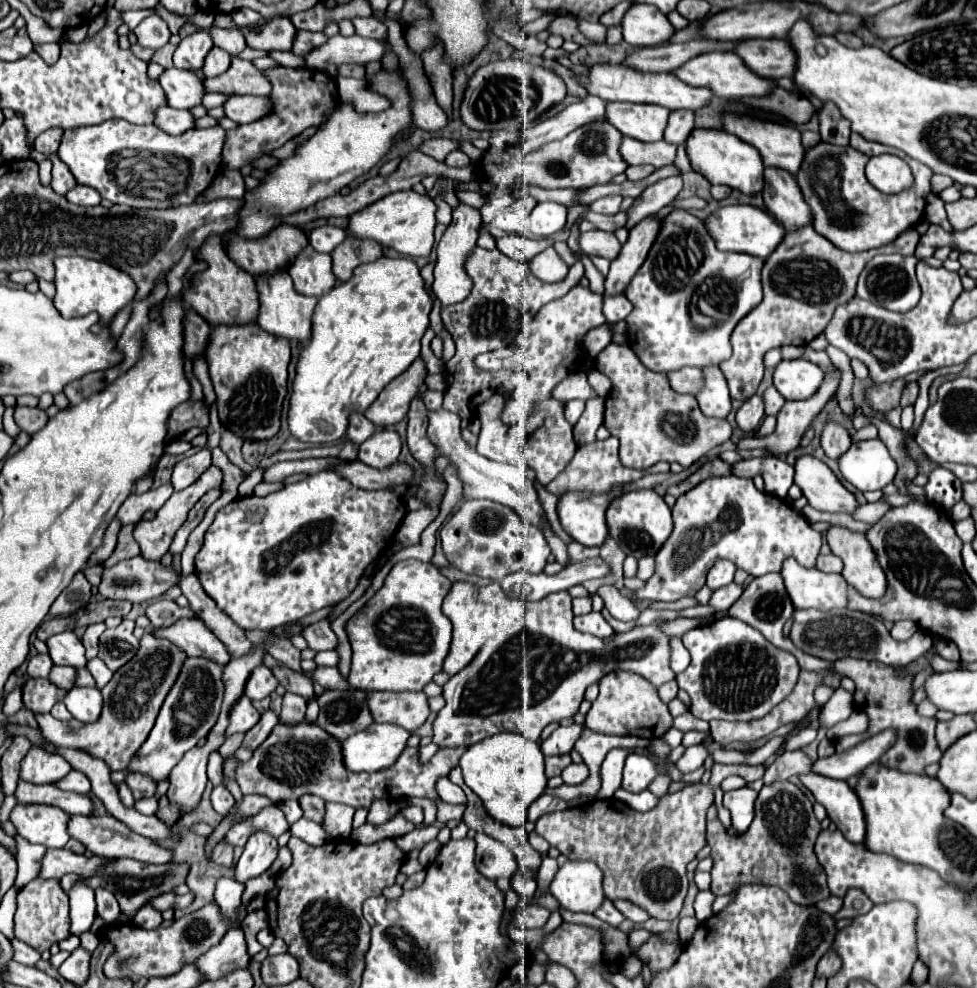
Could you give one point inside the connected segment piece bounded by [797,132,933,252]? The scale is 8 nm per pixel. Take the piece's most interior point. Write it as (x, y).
(847, 210)

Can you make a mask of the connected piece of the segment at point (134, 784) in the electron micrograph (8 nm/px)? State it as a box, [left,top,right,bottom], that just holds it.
[125,772,157,800]

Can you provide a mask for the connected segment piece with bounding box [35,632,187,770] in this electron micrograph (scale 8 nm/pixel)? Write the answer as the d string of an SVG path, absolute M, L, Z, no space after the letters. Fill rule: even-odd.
M147 632L141 638L141 648L135 654L131 662L121 666L109 684L101 690L103 694L103 710L99 720L87 724L79 720L69 720L61 722L53 718L51 714L41 714L35 716L39 722L41 734L49 740L55 742L57 746L67 746L73 750L83 750L93 758L103 760L111 770L129 770L131 760L135 758L135 752L141 748L141 744L147 740L157 712L171 690L175 678L179 676L179 666L183 664L183 650L173 646L167 640L155 638L151 632Z

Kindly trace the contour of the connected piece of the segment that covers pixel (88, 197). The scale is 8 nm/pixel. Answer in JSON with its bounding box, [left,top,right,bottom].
[65,184,101,206]

